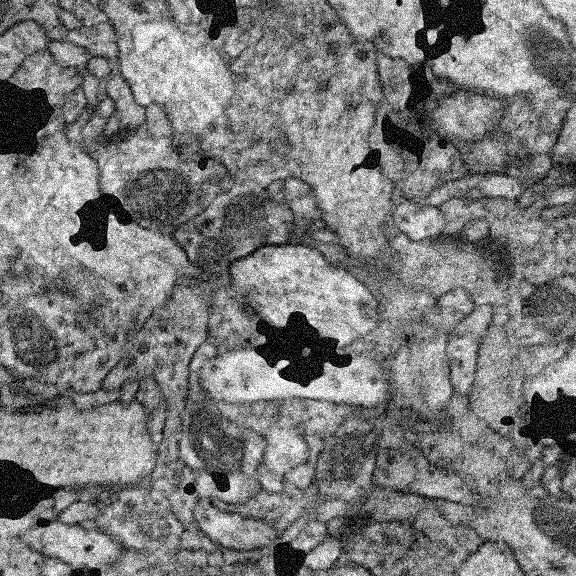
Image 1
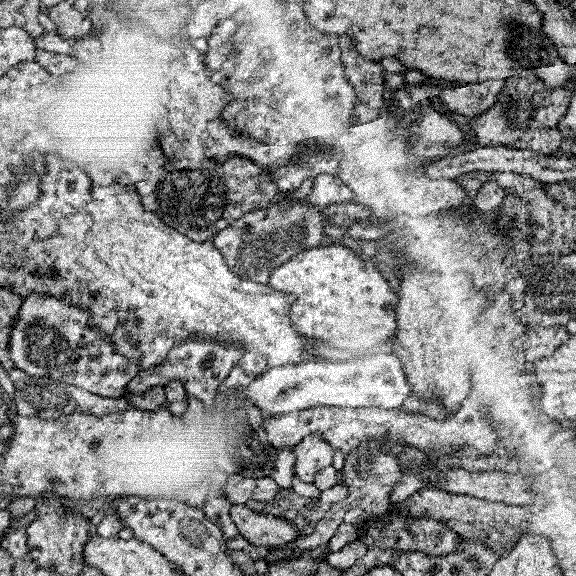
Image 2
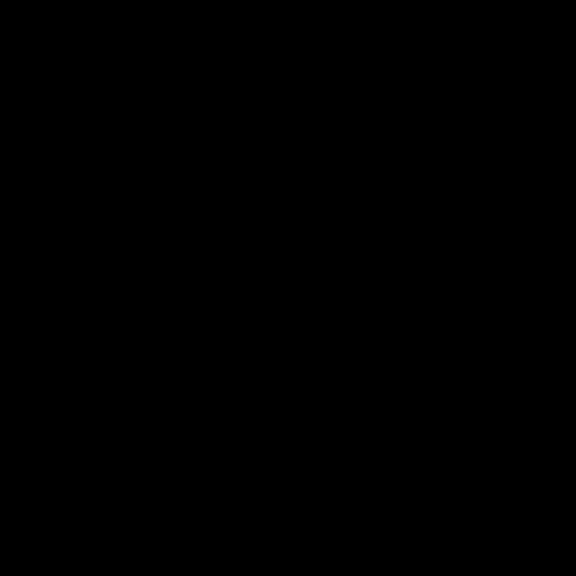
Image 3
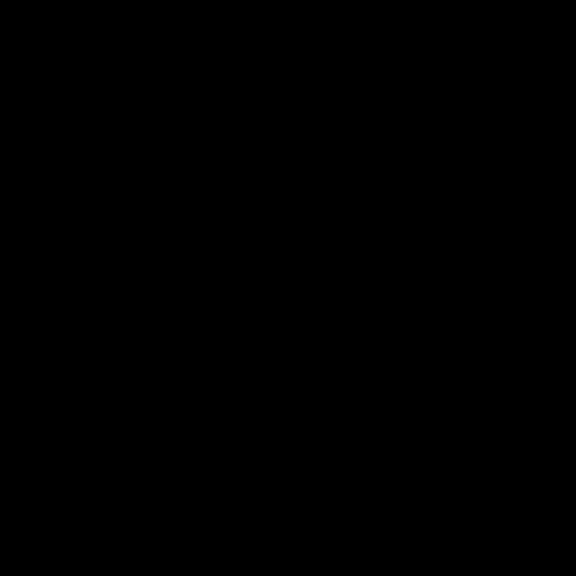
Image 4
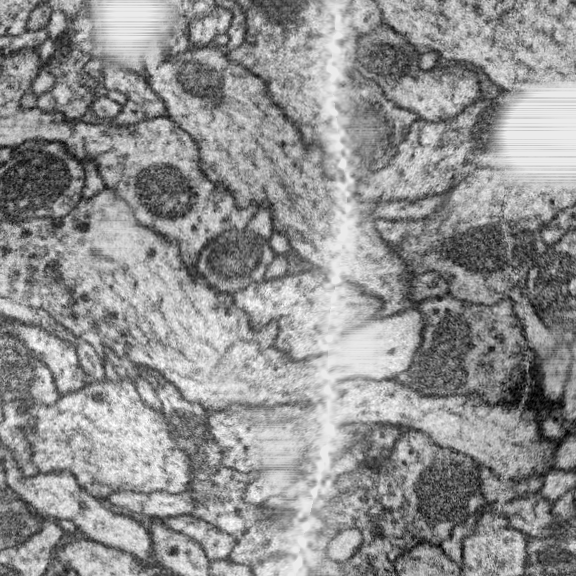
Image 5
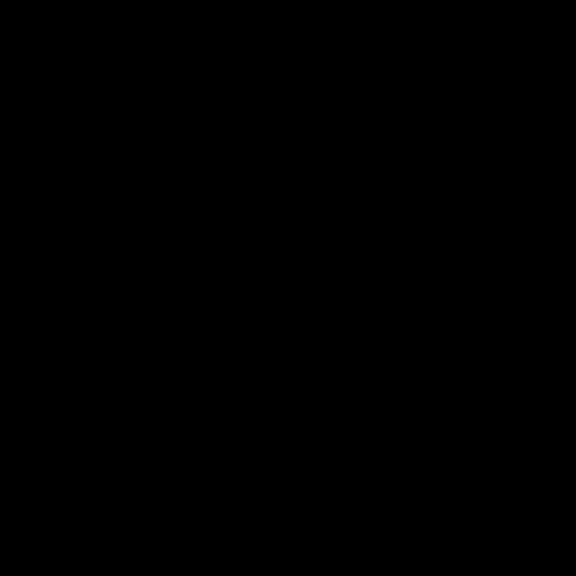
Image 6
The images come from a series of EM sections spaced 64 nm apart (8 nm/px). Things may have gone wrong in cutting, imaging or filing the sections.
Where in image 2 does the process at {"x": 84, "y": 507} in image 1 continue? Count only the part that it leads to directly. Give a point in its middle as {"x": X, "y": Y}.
{"x": 113, "y": 523}

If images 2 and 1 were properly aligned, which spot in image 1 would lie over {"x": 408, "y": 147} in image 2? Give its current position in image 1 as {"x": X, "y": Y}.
{"x": 396, "y": 174}

